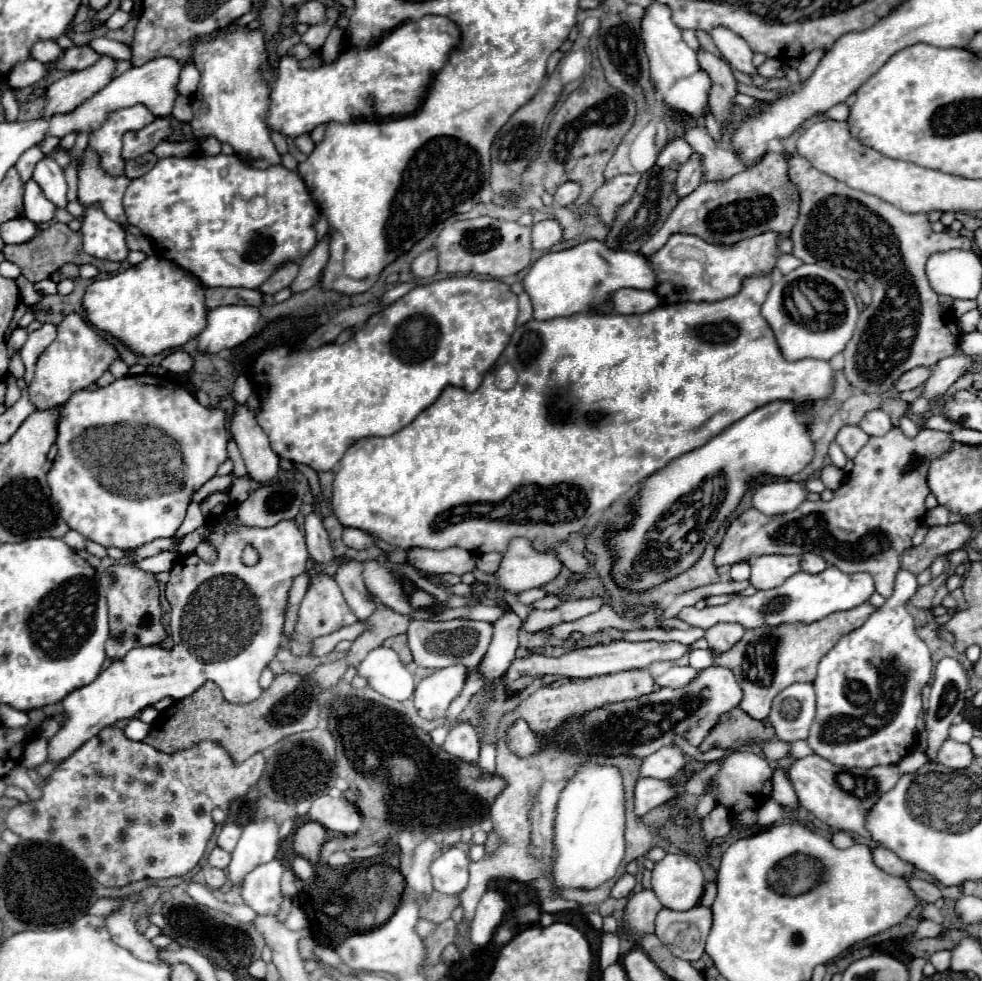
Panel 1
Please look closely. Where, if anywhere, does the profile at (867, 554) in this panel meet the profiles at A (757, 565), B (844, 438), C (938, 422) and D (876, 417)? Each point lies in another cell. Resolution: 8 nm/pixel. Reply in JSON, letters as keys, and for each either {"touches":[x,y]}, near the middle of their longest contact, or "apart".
{"A":{"touches":[778,553]},"B":{"touches":[862,447]},"C":{"touches":[936,429]},"D":{"touches":[881,435]}}

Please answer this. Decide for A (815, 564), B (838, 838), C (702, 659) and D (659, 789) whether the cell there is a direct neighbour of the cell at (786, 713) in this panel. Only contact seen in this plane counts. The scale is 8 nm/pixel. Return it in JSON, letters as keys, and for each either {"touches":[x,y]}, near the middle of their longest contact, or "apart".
{"A":"apart","B":"apart","C":"apart","D":"apart"}

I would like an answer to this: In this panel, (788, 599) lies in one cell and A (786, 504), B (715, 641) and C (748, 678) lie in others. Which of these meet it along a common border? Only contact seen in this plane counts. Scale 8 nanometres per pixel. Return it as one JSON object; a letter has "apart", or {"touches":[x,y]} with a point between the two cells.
{"A":"apart","B":{"touches":[727,621]},"C":{"touches":[810,621]}}

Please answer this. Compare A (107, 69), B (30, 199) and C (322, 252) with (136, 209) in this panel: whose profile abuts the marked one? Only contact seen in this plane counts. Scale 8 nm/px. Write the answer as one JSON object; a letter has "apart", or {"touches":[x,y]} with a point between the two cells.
{"A":"apart","B":"apart","C":{"touches":[309,252]}}

